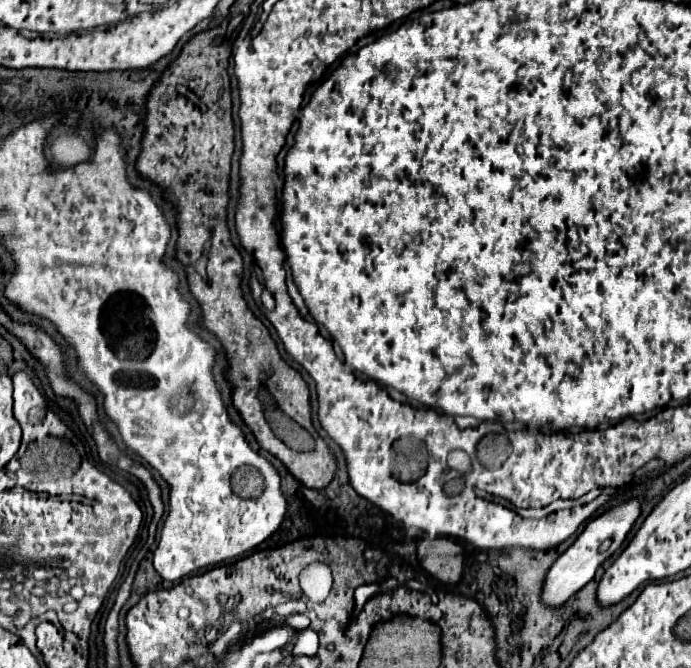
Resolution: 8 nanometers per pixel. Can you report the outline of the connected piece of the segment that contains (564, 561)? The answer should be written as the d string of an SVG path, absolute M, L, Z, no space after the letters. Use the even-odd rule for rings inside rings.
M632 499L624 505L618 505L606 513L602 513L600 517L592 519L584 531L578 535L578 539L554 561L554 565L550 567L550 571L546 573L546 581L542 583L542 595L540 601L546 607L558 609L562 607L572 595L576 595L586 583L590 583L594 579L596 569L624 543L628 531L632 529L634 521L640 515L640 501Z

